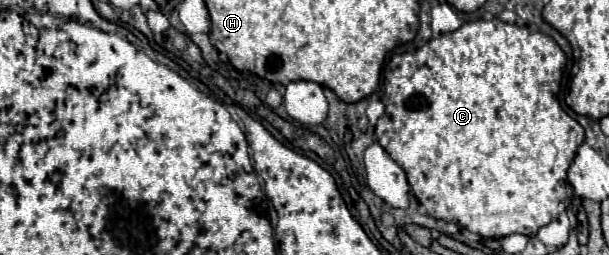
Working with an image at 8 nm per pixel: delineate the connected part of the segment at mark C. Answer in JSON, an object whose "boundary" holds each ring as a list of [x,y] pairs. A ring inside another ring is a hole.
{"boundary":[[[494,17],[492,21],[484,21],[484,19],[470,21],[470,23],[464,23],[458,31],[444,33],[436,39],[430,39],[416,53],[400,55],[400,65],[398,65],[398,55],[394,55],[388,61],[384,69],[384,95],[382,95],[382,103],[386,111],[376,123],[376,137],[378,137],[378,143],[386,149],[386,153],[406,171],[414,197],[426,207],[430,217],[452,221],[458,227],[464,227],[470,233],[478,233],[484,239],[506,237],[512,233],[522,233],[530,237],[530,235],[536,235],[540,227],[554,221],[566,209],[566,201],[568,201],[566,171],[574,159],[574,153],[584,143],[584,129],[578,121],[574,121],[570,115],[564,113],[552,89],[560,85],[564,65],[566,65],[566,55],[552,37],[540,31],[530,31],[528,27],[504,23],[498,17]]]}

